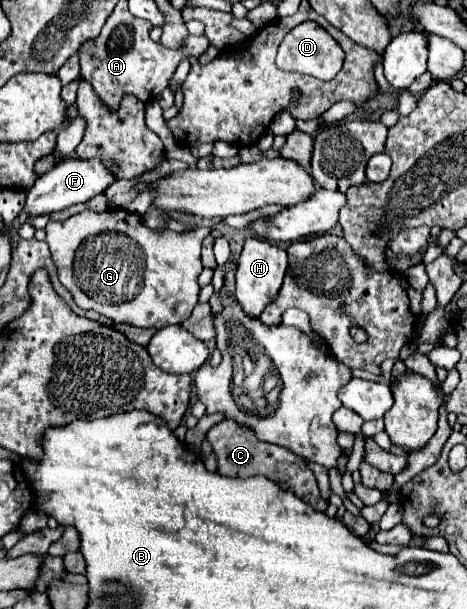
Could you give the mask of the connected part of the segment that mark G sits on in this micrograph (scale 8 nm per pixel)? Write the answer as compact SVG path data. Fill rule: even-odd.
M109 207L107 211L81 211L65 221L51 221L45 227L51 257L59 271L61 285L73 295L75 303L83 309L93 309L115 323L127 323L133 327L167 327L183 323L199 299L197 277L203 271L201 243L209 233L199 227L189 233L175 233L169 229L153 231L143 225L141 217L121 207Z

